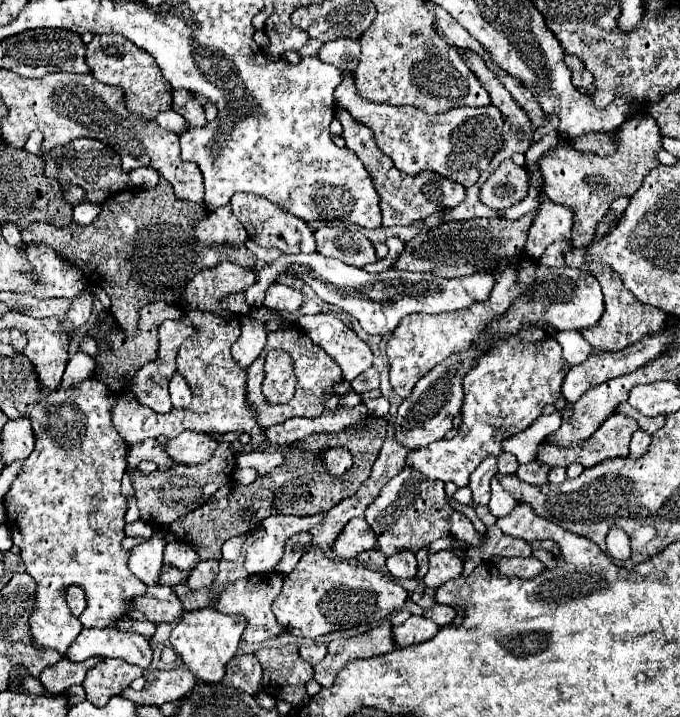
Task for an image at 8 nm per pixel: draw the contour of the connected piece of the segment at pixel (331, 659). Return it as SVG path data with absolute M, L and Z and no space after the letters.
M384 621L382 625L370 629L368 633L344 637L330 641L328 655L314 665L314 681L322 687L330 687L334 683L334 677L338 671L350 661L350 659L362 659L372 657L378 653L390 653L396 651L398 645L392 637L392 623Z

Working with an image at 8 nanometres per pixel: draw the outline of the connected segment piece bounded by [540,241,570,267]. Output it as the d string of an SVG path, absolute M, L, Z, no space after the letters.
M560 241L560 243L552 243L552 245L548 245L546 247L546 251L544 251L544 255L540 257L540 261L542 263L546 263L546 265L558 265L558 267L562 267L564 263L562 263L562 251L566 251L566 247L570 245L570 241Z

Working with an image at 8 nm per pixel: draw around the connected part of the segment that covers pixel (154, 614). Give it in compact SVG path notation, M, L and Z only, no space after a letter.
M166 585L148 587L146 595L142 595L142 599L138 599L138 607L142 607L142 611L146 611L146 615L128 615L128 617L148 619L152 623L162 623L162 621L172 623L184 611L182 601L178 599L176 591Z

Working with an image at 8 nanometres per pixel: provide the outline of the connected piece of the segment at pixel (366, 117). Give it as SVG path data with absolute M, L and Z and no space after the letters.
M342 71L342 83L334 89L336 105L350 111L362 125L374 131L378 147L394 161L400 171L408 175L418 171L436 171L448 179L470 187L488 169L492 157L504 145L504 119L494 105L486 107L460 107L440 115L428 115L422 109L408 105L376 105L358 99L352 83L352 71Z

